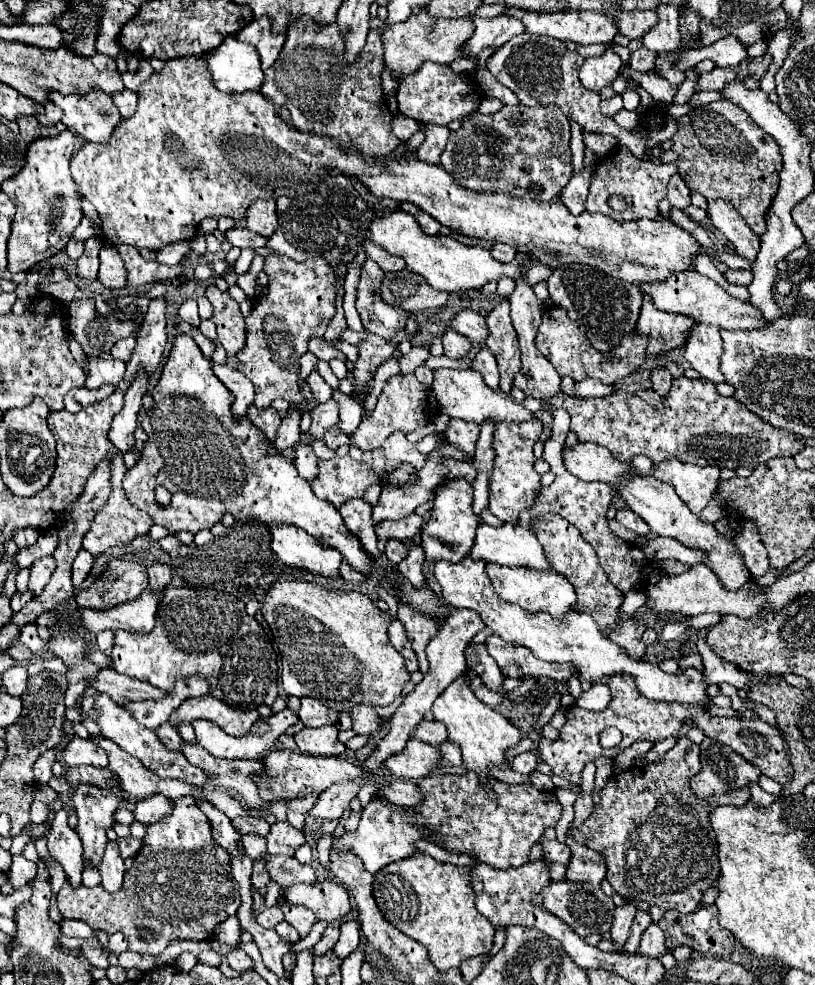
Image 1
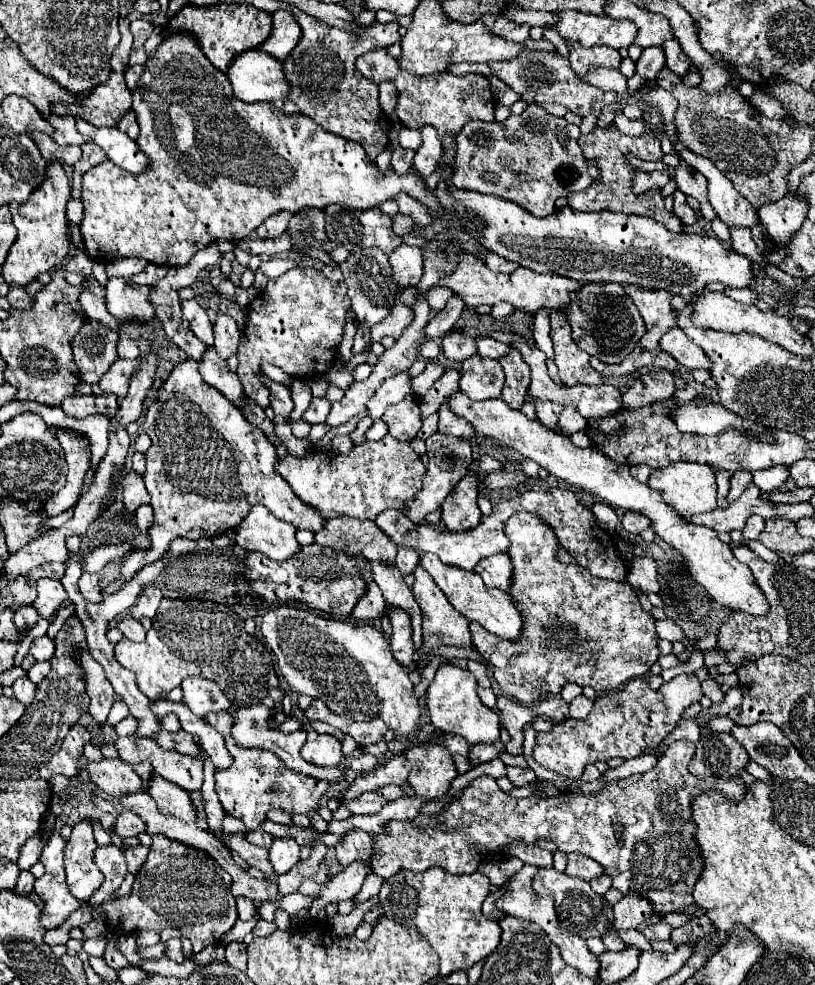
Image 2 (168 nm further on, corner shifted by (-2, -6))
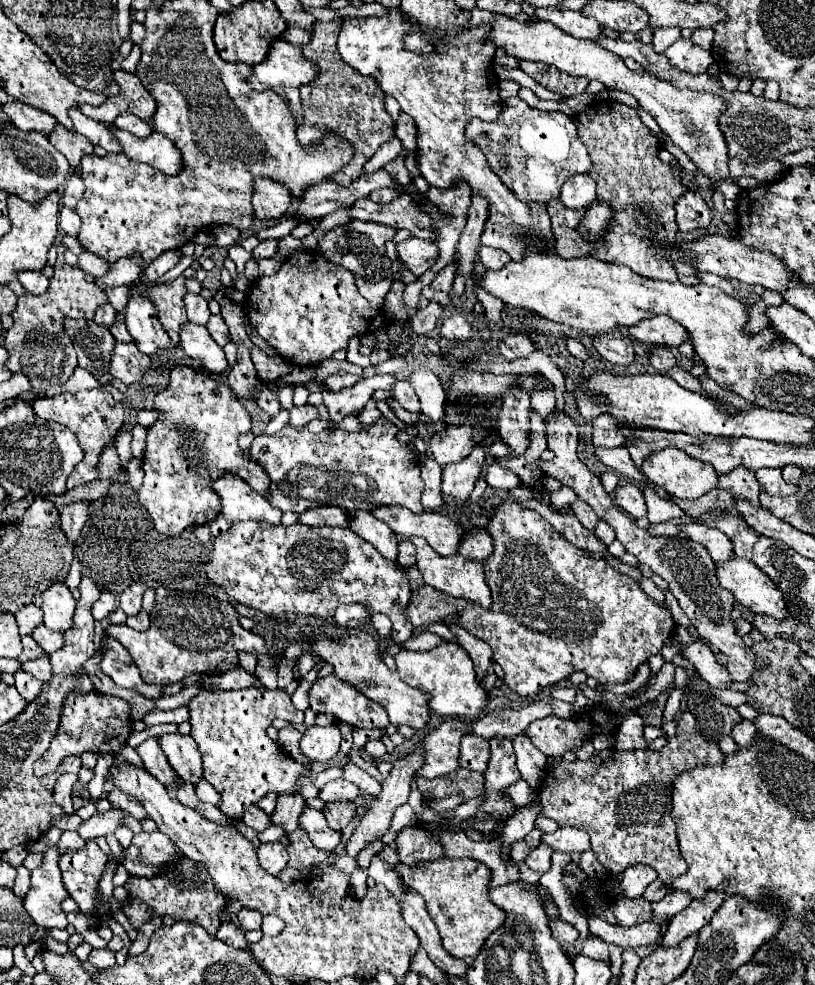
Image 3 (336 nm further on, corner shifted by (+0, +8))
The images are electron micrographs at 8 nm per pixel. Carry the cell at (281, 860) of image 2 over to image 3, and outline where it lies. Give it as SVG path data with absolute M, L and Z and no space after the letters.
M268 842L268 844L260 844L258 846L258 862L260 866L272 874L278 876L286 864L288 864L288 852L286 846L282 842Z

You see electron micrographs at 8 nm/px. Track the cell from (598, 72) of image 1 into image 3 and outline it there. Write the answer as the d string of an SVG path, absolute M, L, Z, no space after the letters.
M536 8L536 20L548 20L562 32L568 32L576 38L596 40L596 36L600 36L600 24L592 18L586 18L582 12L560 8Z

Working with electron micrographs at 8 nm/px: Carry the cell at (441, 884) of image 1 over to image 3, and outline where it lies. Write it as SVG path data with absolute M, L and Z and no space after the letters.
M440 858L440 860L428 862L428 864L412 866L396 864L394 868L396 868L396 872L400 872L402 880L410 888L414 888L416 892L420 892L424 896L426 908L428 908L436 928L440 930L444 950L456 958L464 958L464 960L474 958L480 952L486 938L494 930L498 930L506 920L506 912L502 908L498 908L496 904L492 904L488 898L488 880L490 880L492 872L478 860Z

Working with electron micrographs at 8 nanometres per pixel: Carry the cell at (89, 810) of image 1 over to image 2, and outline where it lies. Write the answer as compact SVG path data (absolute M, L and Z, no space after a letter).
M82 820L74 826L72 836L66 844L66 882L70 892L78 900L88 900L94 890L102 884L102 872L94 864L94 826L90 820Z

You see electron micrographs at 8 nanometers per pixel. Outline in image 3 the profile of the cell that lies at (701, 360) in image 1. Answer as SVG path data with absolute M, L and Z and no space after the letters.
M668 316L642 320L640 324L628 328L628 336L644 344L664 344L668 348L678 348L686 338L690 338L688 332L684 332L684 326L676 324Z

